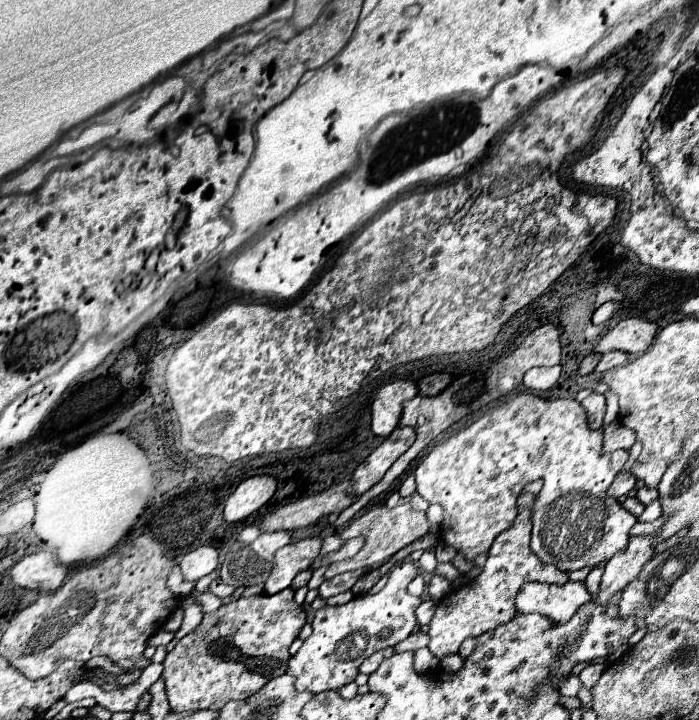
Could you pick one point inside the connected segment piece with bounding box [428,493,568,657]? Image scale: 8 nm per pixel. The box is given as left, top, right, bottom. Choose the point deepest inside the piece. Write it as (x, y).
(488, 603)

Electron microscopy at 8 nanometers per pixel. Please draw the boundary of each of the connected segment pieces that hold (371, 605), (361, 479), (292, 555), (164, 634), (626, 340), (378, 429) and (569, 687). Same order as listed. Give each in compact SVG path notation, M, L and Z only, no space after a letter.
M410 561L396 565L390 571L388 583L382 591L374 595L356 595L346 605L324 605L316 611L312 621L312 635L304 641L302 649L290 657L288 671L296 683L296 691L320 693L328 689L338 689L352 683L358 675L360 663L374 651L394 647L404 641L412 629L418 625L414 611L422 603L420 597L408 595L408 583L418 575L418 567Z
M398 427L388 439L384 439L368 457L362 461L352 473L352 485L348 487L348 495L362 495L372 485L376 485L384 473L392 467L392 463L404 455L416 439L416 431L412 427Z
M312 537L312 539L302 539L298 543L290 543L288 547L282 547L276 551L274 559L274 569L268 581L264 583L264 589L268 595L274 595L286 587L290 587L292 579L300 573L310 569L312 561L318 557L322 549L322 539Z
M164 629L157 630L147 641L147 646L167 646L174 638L175 633Z
M642 317L624 319L596 343L594 351L608 353L608 351L620 349L630 355L640 355L650 347L656 331L658 331L658 325Z
M394 381L384 385L372 403L372 431L378 437L388 437L400 423L404 401L416 397L412 381Z
M572 675L568 679L558 679L558 685L560 685L562 695L568 695L568 697L578 695L578 691L582 689L582 683L580 683L580 679L576 675Z

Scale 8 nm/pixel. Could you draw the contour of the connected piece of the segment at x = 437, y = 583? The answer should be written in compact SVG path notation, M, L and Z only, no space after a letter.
M434 574L429 585L429 594L434 601L440 601L449 591L450 583L441 575Z

